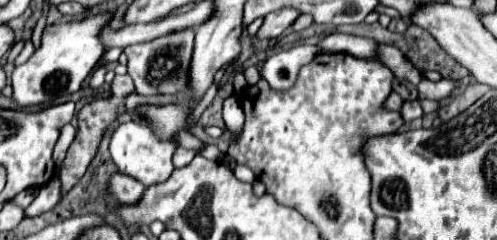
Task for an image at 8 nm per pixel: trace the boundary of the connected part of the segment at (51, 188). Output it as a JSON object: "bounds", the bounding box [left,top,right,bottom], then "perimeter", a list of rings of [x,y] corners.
{"bounds":[25,181,61,217],"perimeter":[[[49,181],[47,185],[43,185],[39,189],[39,195],[35,197],[35,201],[29,205],[29,209],[25,209],[25,215],[35,217],[45,211],[51,211],[59,201],[59,187],[61,187],[59,181]]]}

